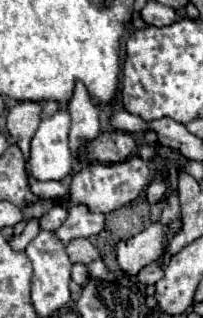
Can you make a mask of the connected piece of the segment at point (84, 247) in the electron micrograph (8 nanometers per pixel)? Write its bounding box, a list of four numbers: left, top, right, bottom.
[66,238,100,264]

